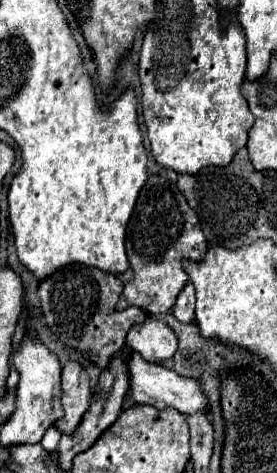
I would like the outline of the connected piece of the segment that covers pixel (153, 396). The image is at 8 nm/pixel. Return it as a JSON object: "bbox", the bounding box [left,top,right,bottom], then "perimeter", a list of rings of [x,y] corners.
{"bbox":[127,352,207,414],"perimeter":[[[135,352],[127,356],[127,370],[129,370],[129,396],[135,404],[149,404],[155,408],[171,406],[171,408],[177,408],[181,414],[195,414],[199,410],[207,412],[207,398],[199,390],[197,380],[179,376],[159,364],[143,362],[141,356]]]}

